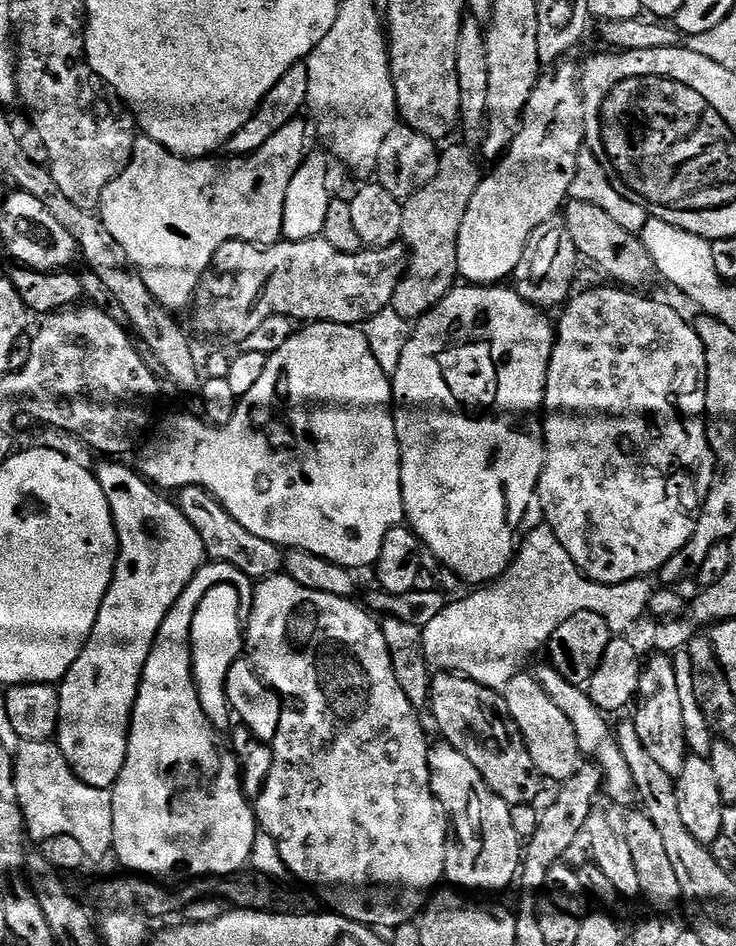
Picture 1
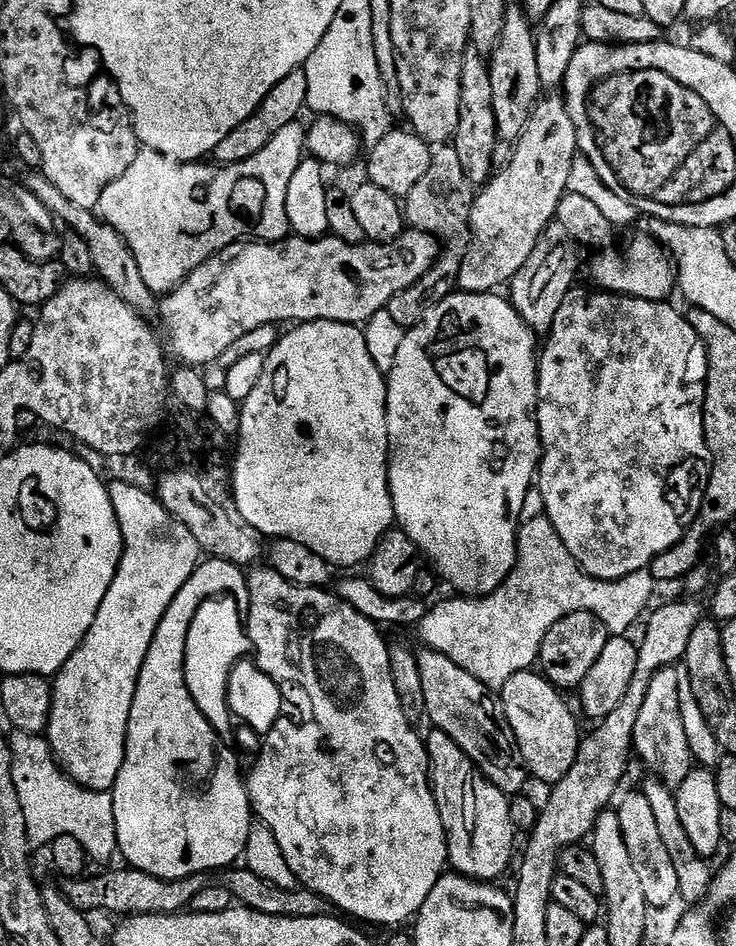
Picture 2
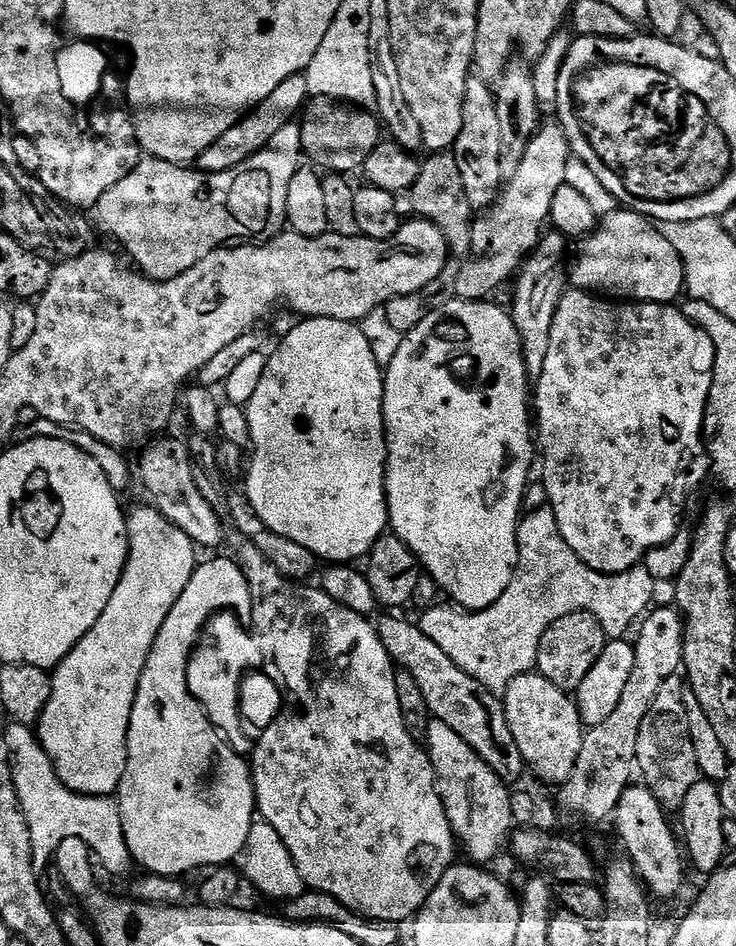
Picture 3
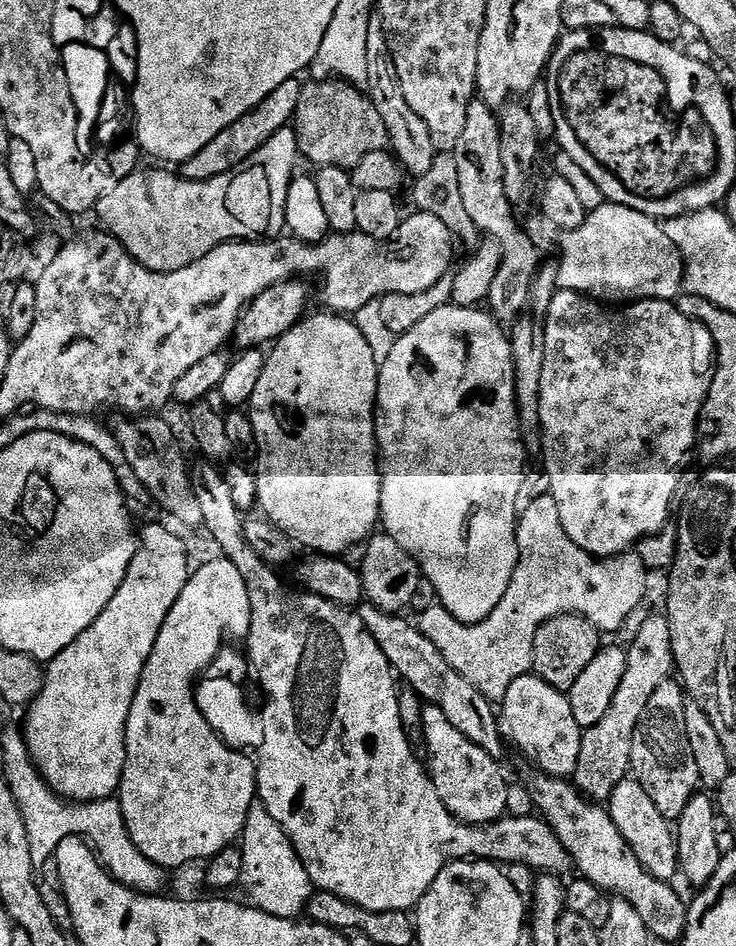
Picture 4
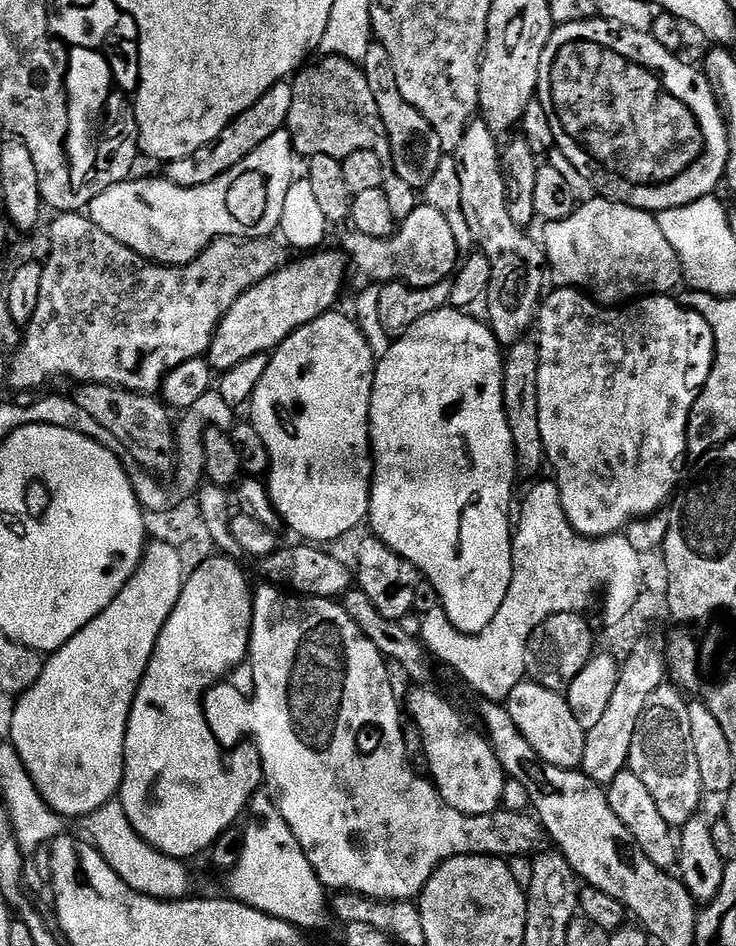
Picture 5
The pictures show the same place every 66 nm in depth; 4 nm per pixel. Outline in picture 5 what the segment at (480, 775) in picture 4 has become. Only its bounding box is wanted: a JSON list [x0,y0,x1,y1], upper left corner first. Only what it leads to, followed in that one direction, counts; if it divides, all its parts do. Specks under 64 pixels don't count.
[406,686,506,816]

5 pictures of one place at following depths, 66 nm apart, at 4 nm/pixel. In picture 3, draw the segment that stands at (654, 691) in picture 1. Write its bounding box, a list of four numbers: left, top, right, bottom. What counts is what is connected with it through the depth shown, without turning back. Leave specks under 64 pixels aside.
[636,675,702,810]

